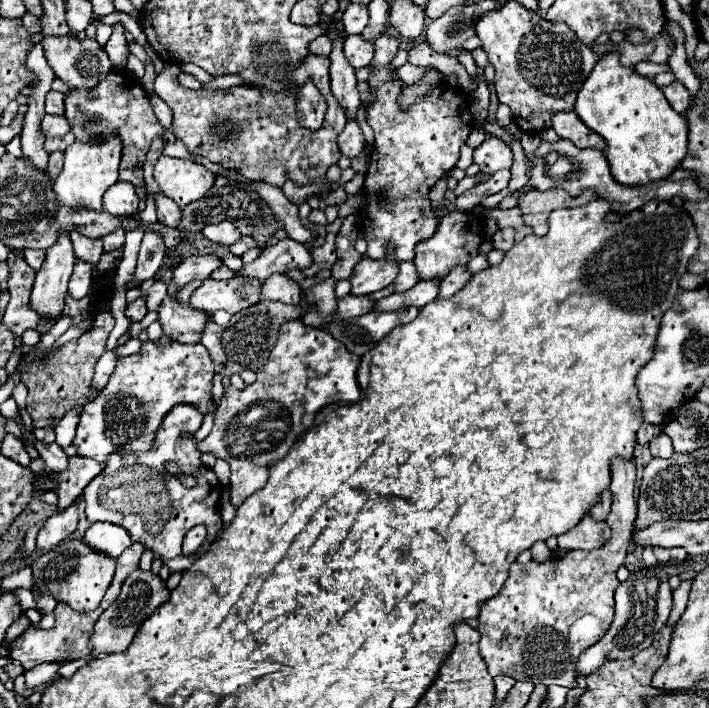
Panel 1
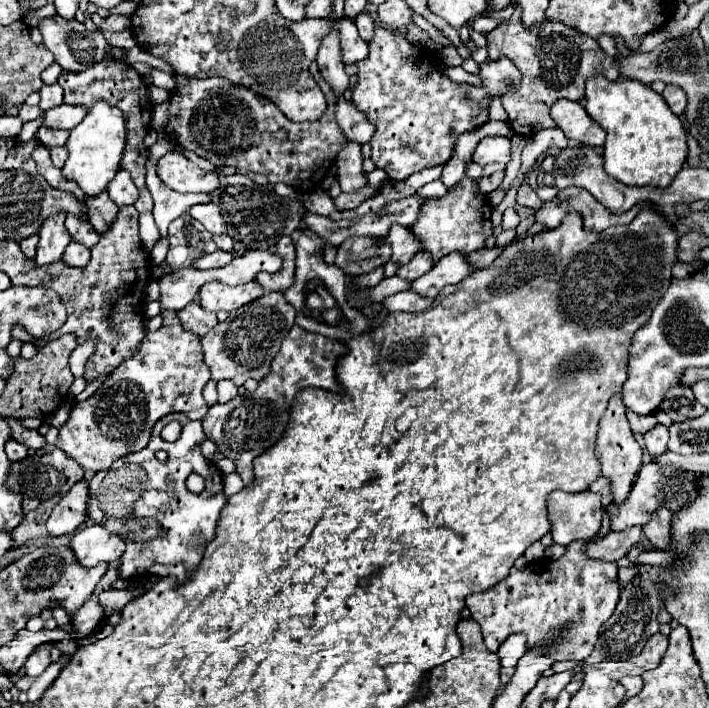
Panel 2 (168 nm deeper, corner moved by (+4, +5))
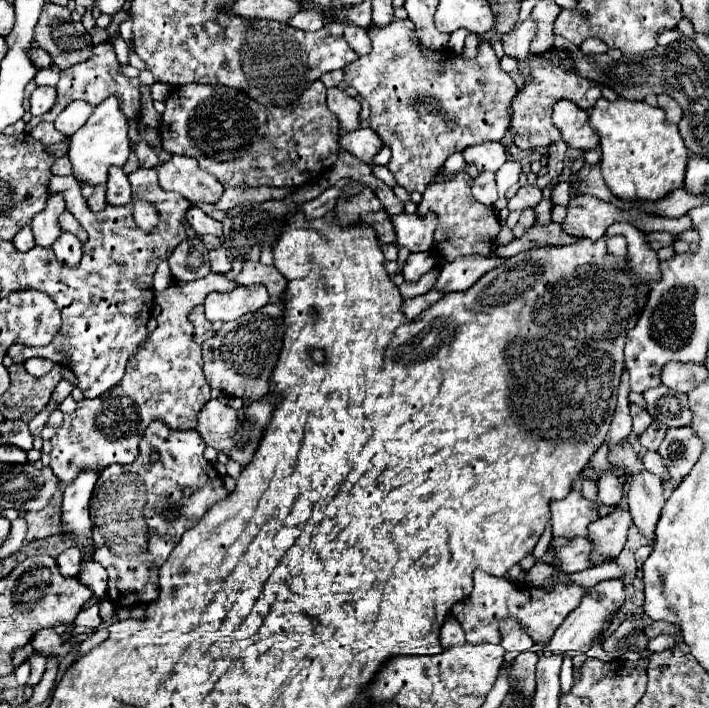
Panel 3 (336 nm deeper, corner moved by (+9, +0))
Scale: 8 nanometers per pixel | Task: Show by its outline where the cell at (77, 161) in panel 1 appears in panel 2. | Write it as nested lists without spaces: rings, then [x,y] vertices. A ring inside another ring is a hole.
[[[105,100],[97,102],[89,110],[85,120],[71,130],[71,136],[67,140],[69,158],[67,158],[65,168],[63,168],[65,178],[77,182],[79,188],[87,196],[99,194],[101,190],[107,188],[107,184],[113,180],[113,176],[119,170],[123,150],[125,150],[125,138],[127,138],[127,128],[125,128],[123,112]]]

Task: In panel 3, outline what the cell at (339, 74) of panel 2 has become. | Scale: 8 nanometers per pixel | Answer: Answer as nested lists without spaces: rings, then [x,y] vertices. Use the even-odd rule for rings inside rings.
[[[338,87],[328,89],[328,107],[332,113],[338,115],[342,131],[358,129],[360,103],[354,97],[350,97],[344,89],[338,89]]]

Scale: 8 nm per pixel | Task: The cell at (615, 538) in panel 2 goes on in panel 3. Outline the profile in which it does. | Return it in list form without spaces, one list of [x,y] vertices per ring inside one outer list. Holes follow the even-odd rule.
[[[578,537],[578,539],[554,539],[550,549],[556,551],[558,557],[558,565],[566,571],[566,573],[576,573],[576,571],[584,571],[590,569],[594,563],[590,559],[592,555],[592,541],[588,537]]]

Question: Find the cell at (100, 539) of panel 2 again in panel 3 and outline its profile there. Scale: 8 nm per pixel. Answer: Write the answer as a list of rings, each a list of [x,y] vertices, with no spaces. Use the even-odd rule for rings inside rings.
[[[70,547],[56,557],[56,563],[64,577],[77,577],[82,563],[82,551],[78,547]]]

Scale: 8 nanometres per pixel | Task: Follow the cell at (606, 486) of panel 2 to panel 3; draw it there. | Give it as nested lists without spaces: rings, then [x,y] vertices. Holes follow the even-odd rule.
[[[602,471],[598,479],[598,503],[614,507],[620,503],[622,495],[624,495],[622,481],[612,471]]]

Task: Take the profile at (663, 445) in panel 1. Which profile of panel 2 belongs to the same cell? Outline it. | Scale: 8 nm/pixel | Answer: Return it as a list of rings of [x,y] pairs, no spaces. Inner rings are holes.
[[[657,424],[653,430],[649,430],[649,432],[645,434],[647,452],[649,452],[651,456],[663,454],[663,452],[667,450],[667,440],[669,440],[669,430],[667,430],[667,426]]]

